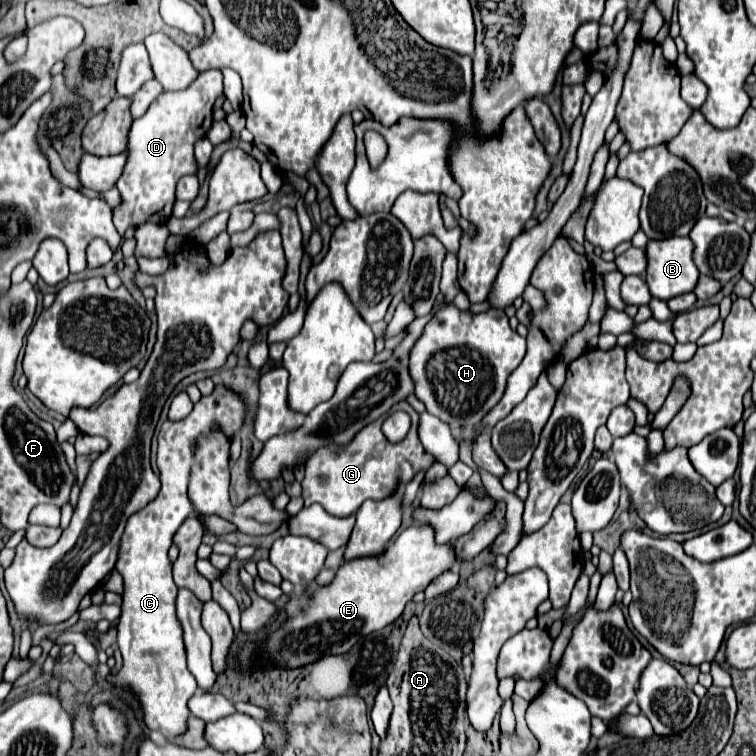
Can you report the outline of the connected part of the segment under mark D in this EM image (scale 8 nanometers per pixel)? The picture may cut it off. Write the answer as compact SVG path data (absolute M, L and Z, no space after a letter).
M219 69L205 71L197 77L193 85L189 85L185 91L175 93L161 93L151 109L133 121L131 125L131 145L129 145L129 161L123 177L117 181L117 189L121 191L123 203L113 209L113 223L117 231L123 235L129 225L141 225L141 223L167 223L173 211L175 203L175 185L183 175L195 175L199 171L197 159L195 159L195 143L207 135L207 131L213 125L213 103L215 97L223 93L223 73Z

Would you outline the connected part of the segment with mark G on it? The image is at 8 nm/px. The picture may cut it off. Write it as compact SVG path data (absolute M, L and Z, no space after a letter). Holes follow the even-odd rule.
M401 401L399 405L395 405L395 409L391 409L391 413L385 413L383 417L379 417L379 421L373 421L371 425L367 425L367 429L361 429L359 431L359 437L355 437L355 441L351 441L351 445L347 447L347 449L343 449L343 453L339 453L339 457L335 457L335 453L327 453L327 449L319 449L319 453L315 453L315 457L311 457L311 461L307 461L307 465L305 465L305 479L303 479L303 499L305 499L305 505L309 507L309 505L313 505L313 503L319 503L329 515L333 515L333 517L349 517L349 515L353 515L359 507L361 507L361 503L363 501L367 501L367 499L373 499L373 501L381 501L381 499L387 499L387 497L391 497L401 485L407 485L419 471L427 471L433 463L435 463L435 457L433 455L429 455L425 449L423 449L423 445L421 445L421 441L419 441L419 435L417 435L417 427L419 427L419 415L415 413L415 409L407 403L407 401ZM395 411L405 411L405 413L409 413L411 415L411 429L409 429L409 435L401 441L401 443L389 443L387 439L385 439L385 435L383 435L383 431L381 431L381 425L383 425L383 421L391 415L391 413L395 413Z

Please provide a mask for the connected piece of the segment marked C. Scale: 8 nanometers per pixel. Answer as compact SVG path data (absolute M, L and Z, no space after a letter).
M217 385L211 395L201 397L185 419L177 423L163 423L157 435L157 466L161 481L159 495L129 517L119 543L119 559L115 569L123 577L125 593L123 611L117 623L117 643L123 655L123 667L117 671L117 675L109 675L107 683L121 691L129 691L143 709L143 723L151 731L165 735L169 741L177 741L187 731L187 719L191 717L187 703L197 693L197 681L187 669L183 627L175 609L177 585L171 575L167 551L171 547L173 533L193 513L193 505L187 497L187 483L195 437L205 433L213 421L221 425L227 437L233 437L233 433L241 429L243 409L243 401L237 393Z

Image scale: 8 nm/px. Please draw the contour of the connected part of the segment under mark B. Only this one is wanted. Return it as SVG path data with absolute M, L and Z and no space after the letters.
M669 237L667 241L651 241L647 245L647 273L645 273L645 281L651 289L651 293L657 299L669 301L669 297L677 297L683 293L689 293L697 287L699 281L699 269L693 261L693 251L695 245L689 237Z

